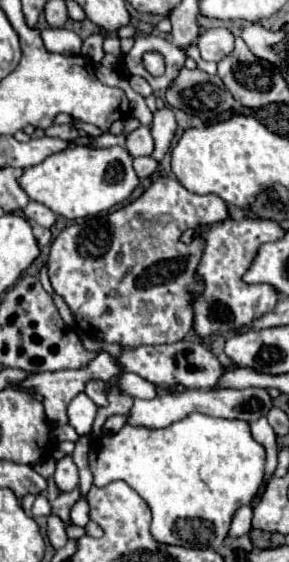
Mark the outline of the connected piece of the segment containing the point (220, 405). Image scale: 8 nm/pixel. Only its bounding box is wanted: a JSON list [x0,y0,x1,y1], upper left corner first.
[129,389,273,429]

